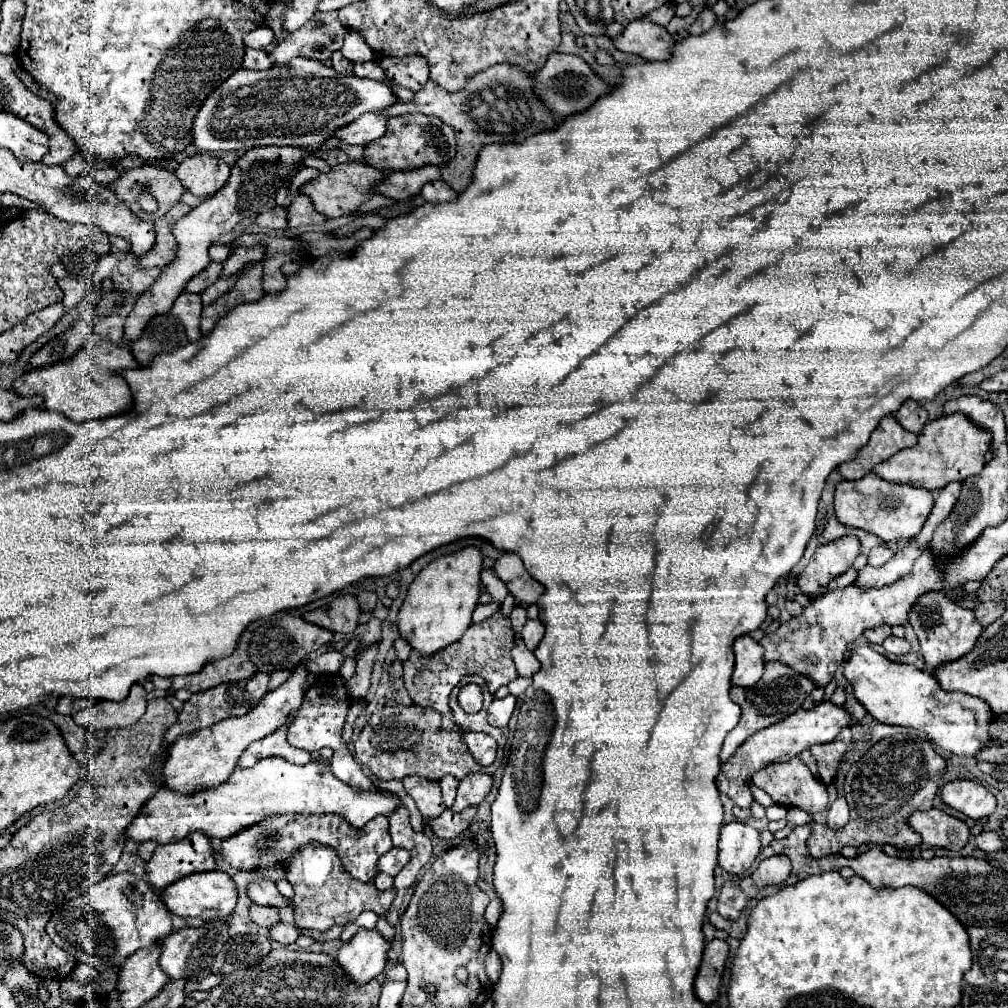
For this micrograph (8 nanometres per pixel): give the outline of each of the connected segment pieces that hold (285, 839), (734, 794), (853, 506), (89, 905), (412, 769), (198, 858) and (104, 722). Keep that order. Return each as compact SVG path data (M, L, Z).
M275 815L267 817L265 821L259 821L255 825L249 825L241 829L239 833L227 837L221 841L221 851L223 851L223 861L229 863L235 869L243 871L253 871L253 869L273 869L273 867L283 867L289 863L297 851L301 851L309 843L321 843L331 847L345 871L363 883L371 883L377 877L377 861L381 855L385 855L393 843L389 835L389 821L385 815L379 815L369 821L361 829L355 829L339 815Z
M821 701L819 705L815 705L811 709L795 711L793 715L789 715L789 719L783 719L781 723L775 723L767 729L761 729L759 733L749 737L749 741L745 741L737 749L737 755L733 755L733 759L723 763L721 771L715 779L717 789L721 793L727 793L735 801L735 805L739 805L741 809L749 809L753 803L753 795L747 787L747 781L751 779L751 775L755 771L759 771L761 767L775 763L775 761L777 763L789 761L789 759L797 757L803 749L811 749L813 745L831 743L837 737L837 733L841 733L841 729L845 729L849 725L851 725L851 713L845 709L845 705L837 707L831 701Z
M867 473L859 481L841 481L835 489L837 521L847 527L869 531L887 543L897 539L913 539L921 531L925 517L929 517L931 507L933 507L931 491L889 483L873 473Z
M115 873L89 887L85 895L69 901L47 923L53 943L97 971L107 965L123 967L125 959L139 949L151 949L159 939L173 933L171 913L157 891L133 873Z
M385 705L383 709L375 711L355 741L355 759L363 769L381 781L403 779L407 775L417 775L431 781L439 781L445 775L463 779L475 771L495 773L499 767L499 763L491 767L479 765L473 757L469 757L467 747L455 733L441 731L439 711L421 705Z
M191 833L179 843L157 847L151 861L145 865L147 879L157 891L167 889L171 883L187 875L213 869L215 857L209 839L203 833Z
M135 683L123 701L99 701L97 705L75 711L73 719L89 731L107 731L111 727L129 727L145 713L145 689Z

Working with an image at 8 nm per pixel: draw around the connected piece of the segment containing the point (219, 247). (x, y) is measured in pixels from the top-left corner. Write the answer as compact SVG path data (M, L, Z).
M217 243L209 249L209 255L211 255L211 261L217 261L217 263L223 263L227 257L229 257L229 249L225 247L225 243Z

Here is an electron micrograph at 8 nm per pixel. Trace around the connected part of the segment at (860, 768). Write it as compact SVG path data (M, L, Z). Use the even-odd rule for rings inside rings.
M885 737L881 741L877 741L847 773L845 777L845 799L851 807L851 819L849 823L839 829L833 831L826 825L815 825L815 835L811 835L807 839L807 849L811 857L825 857L831 853L839 853L843 847L851 845L851 847L859 847L863 843L877 843L877 845L885 845L891 843L893 847L917 847L921 845L921 837L917 833L913 833L907 825L907 817L913 811L925 811L933 807L933 799L943 783L943 775L945 775L945 759L933 749L933 743L927 739L895 739L895 737Z

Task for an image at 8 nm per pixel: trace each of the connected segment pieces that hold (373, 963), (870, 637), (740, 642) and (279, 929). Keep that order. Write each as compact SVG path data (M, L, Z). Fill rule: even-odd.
M361 929L349 943L343 943L337 963L355 985L365 985L385 969L389 947L377 931Z
M879 625L879 627L867 629L867 631L863 633L863 637L865 637L869 643L873 643L873 645L881 645L883 639L889 637L889 635L891 635L891 627L889 627L889 625Z
M741 635L735 643L735 671L731 677L733 685L751 687L763 675L763 647L749 635Z
M277 923L277 927L271 927L271 939L281 943L283 947L293 945L299 935L301 935L301 931L289 923Z

